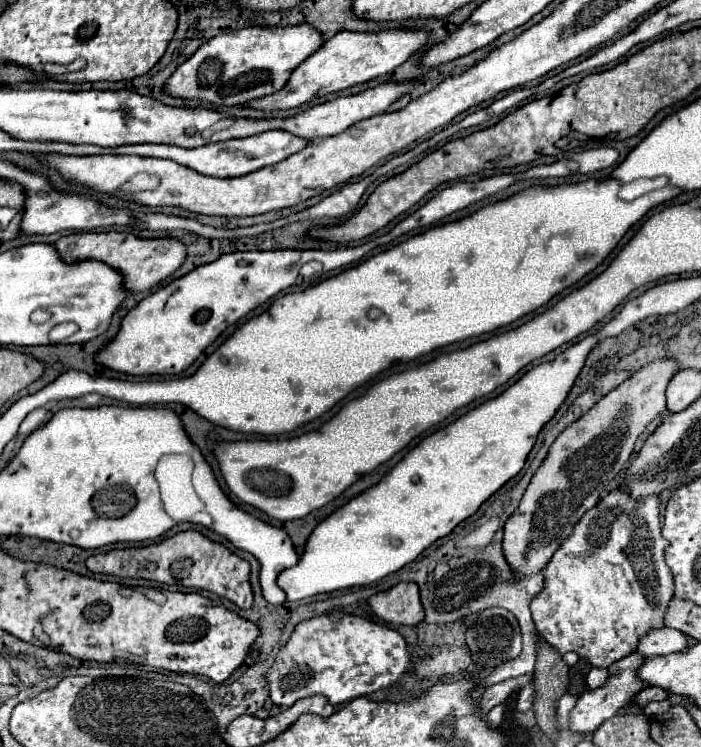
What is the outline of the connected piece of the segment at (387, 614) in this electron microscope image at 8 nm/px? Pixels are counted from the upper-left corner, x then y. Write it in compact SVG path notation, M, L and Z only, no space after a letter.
M401 582L391 590L369 598L369 606L377 618L395 626L417 626L423 620L419 588L413 582Z

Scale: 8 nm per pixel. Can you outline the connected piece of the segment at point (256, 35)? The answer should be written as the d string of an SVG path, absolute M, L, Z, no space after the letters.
M249 26L217 34L205 42L175 74L167 80L165 90L181 98L199 98L211 104L235 106L255 98L279 92L291 72L323 46L323 34L311 26Z

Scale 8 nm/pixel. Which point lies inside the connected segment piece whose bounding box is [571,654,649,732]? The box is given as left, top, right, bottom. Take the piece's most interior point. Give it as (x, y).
(594, 707)

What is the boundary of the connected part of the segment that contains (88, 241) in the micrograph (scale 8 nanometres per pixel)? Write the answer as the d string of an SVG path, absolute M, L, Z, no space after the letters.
M83 232L59 238L55 248L67 262L75 260L103 260L105 264L119 270L125 278L125 288L129 292L145 292L167 280L187 258L187 246L177 238L141 238L127 232Z

